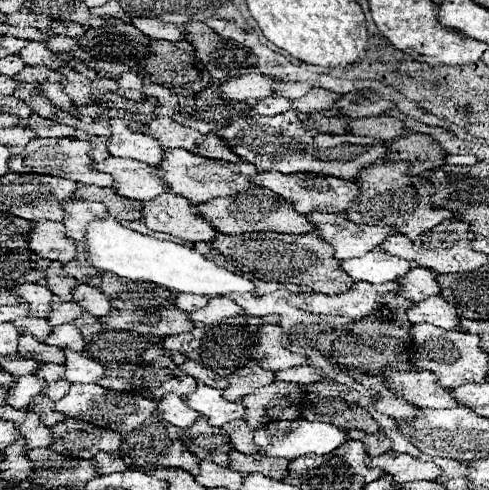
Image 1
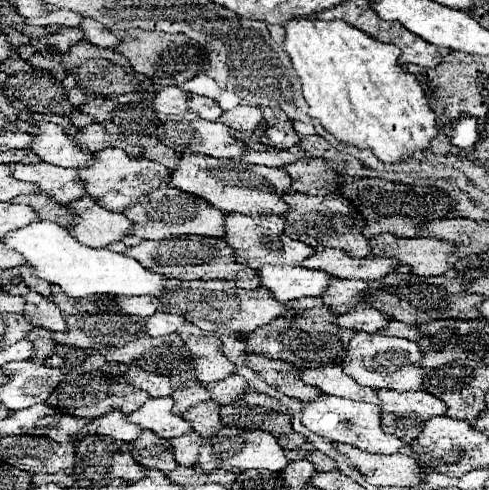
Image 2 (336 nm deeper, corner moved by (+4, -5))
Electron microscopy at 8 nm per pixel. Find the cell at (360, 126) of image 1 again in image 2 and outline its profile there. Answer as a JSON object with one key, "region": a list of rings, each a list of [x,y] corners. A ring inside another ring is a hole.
{"region":[[[270,149],[270,151],[248,151],[240,161],[244,163],[254,163],[254,165],[264,165],[264,167],[286,167],[286,163],[292,163],[300,159],[300,155],[292,155],[288,151],[276,151],[276,149]]]}

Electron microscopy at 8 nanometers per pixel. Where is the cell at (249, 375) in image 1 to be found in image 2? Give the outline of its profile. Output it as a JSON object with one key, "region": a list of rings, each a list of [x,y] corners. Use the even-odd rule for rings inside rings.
{"region":[[[188,379],[188,381],[180,383],[180,387],[174,389],[170,397],[174,399],[174,407],[172,407],[174,413],[182,413],[182,411],[188,411],[196,403],[208,401],[210,399],[210,393],[198,381],[190,381]]]}

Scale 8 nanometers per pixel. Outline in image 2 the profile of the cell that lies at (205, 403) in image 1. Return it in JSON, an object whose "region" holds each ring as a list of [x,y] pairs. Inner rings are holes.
{"region":[[[170,397],[148,399],[142,407],[126,415],[126,419],[142,429],[154,431],[158,437],[164,437],[164,439],[172,439],[190,431],[190,423],[186,423],[186,419],[182,419],[180,415],[172,413]]]}

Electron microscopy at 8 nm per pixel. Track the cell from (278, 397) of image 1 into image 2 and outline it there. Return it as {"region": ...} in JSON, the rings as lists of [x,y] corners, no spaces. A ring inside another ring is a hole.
{"region":[[[206,401],[206,403],[198,403],[194,407],[190,407],[188,411],[182,413],[182,417],[190,423],[190,427],[202,437],[214,437],[220,429],[220,405]]]}

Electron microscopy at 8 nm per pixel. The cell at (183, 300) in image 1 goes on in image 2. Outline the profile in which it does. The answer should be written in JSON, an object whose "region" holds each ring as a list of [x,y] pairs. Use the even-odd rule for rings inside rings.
{"region":[[[128,297],[126,299],[126,309],[122,309],[130,315],[138,317],[148,317],[156,311],[160,311],[160,301],[156,297]]]}

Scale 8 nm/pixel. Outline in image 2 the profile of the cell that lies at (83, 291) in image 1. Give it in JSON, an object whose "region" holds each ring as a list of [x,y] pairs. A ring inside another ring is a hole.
{"region":[[[38,293],[24,295],[24,301],[26,307],[22,311],[22,317],[26,317],[26,321],[30,321],[34,327],[42,327],[48,331],[64,331],[64,315],[52,301]]]}

